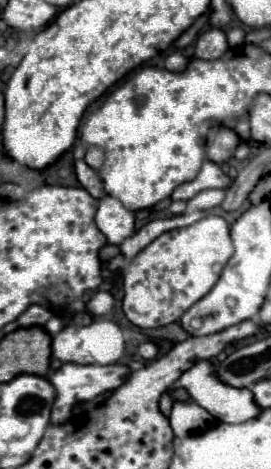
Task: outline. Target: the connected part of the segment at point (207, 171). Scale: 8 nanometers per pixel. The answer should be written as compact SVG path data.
M206 159L202 163L202 169L200 169L198 177L188 181L188 183L184 183L184 185L180 185L180 187L176 187L174 193L172 193L172 199L174 201L176 199L188 201L188 199L192 199L196 193L200 193L204 189L228 189L228 187L232 187L232 183L234 183L232 177L222 173L218 163Z

